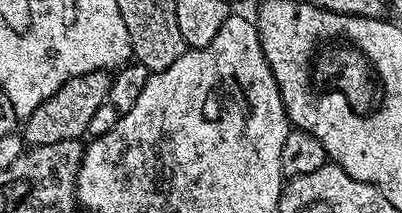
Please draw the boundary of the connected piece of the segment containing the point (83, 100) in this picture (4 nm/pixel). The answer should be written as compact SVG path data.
M99 69L62 83L62 87L58 87L58 91L50 95L50 99L38 103L38 107L34 107L34 111L23 122L22 136L25 142L35 147L83 138L90 127L90 118L97 113L98 107L102 107L102 103L106 103L110 95L112 78L111 72Z

